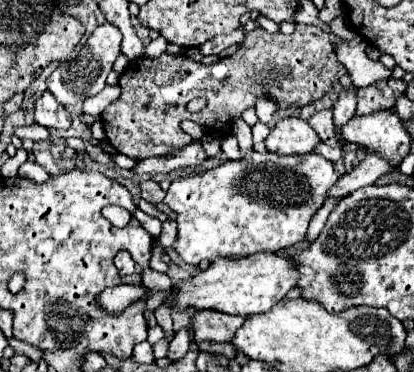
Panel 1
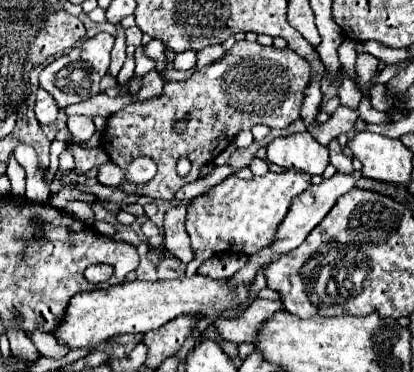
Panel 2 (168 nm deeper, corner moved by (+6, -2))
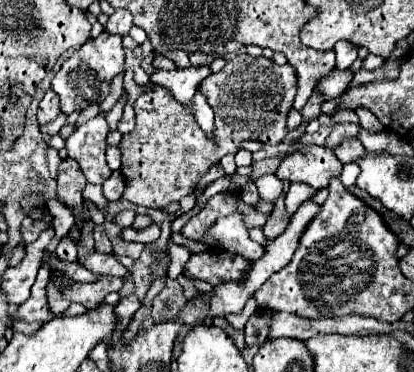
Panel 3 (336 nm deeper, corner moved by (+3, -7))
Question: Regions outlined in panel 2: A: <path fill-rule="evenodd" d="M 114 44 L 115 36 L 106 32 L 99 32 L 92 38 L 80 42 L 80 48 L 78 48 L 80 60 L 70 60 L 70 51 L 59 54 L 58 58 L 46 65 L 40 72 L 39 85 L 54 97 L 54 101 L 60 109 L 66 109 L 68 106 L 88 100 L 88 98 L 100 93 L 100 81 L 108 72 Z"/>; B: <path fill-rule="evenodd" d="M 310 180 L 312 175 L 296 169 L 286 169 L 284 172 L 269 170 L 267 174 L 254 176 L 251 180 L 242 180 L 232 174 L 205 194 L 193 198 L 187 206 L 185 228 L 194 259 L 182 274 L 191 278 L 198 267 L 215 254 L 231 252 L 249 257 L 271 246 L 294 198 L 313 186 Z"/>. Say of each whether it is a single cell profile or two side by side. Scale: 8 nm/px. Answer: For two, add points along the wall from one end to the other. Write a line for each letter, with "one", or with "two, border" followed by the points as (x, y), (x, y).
A: one
B: one

